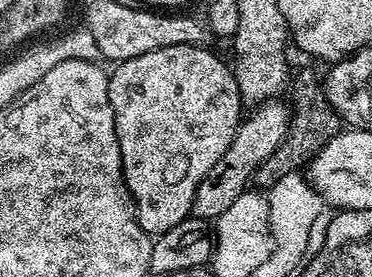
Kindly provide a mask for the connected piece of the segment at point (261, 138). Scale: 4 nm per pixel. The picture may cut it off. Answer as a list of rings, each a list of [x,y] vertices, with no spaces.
[[[270,101],[254,106],[247,117],[242,118],[236,135],[228,146],[226,153],[215,163],[211,172],[207,173],[195,193],[190,214],[197,219],[215,221],[241,195],[249,184],[254,182],[259,165],[279,149],[289,132],[290,108],[281,104],[281,101]]]

